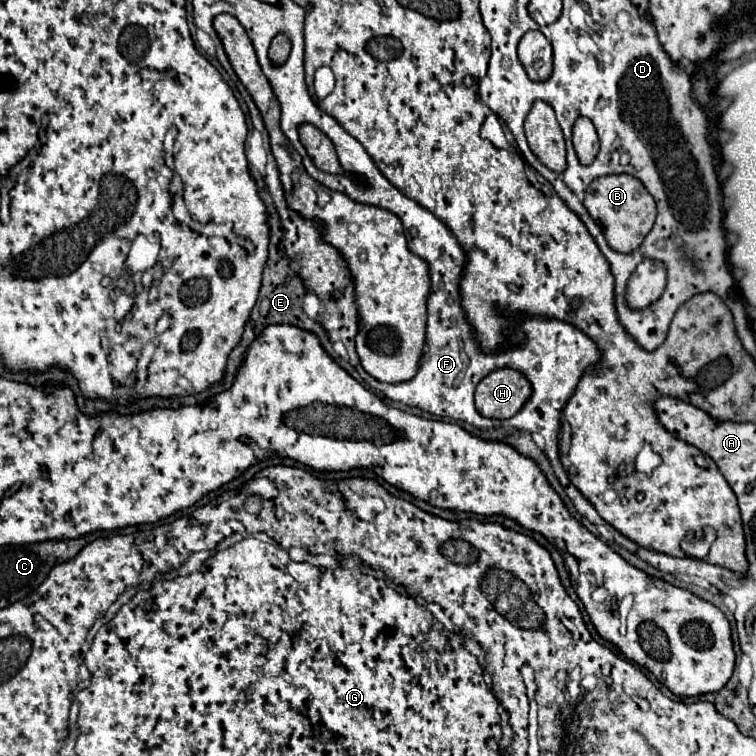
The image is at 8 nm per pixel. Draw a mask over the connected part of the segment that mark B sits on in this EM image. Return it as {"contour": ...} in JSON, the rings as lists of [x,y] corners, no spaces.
{"contour":[[[627,173],[621,175],[605,175],[595,179],[587,189],[585,189],[585,199],[583,199],[587,211],[591,217],[603,227],[607,243],[621,251],[621,253],[631,253],[635,251],[645,235],[651,231],[655,223],[655,199],[649,195],[645,185]]]}

